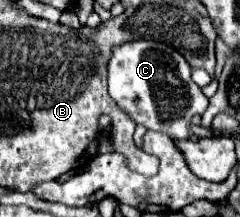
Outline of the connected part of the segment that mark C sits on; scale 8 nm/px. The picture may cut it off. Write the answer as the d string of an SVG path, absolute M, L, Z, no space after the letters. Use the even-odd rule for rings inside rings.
M146 39L128 41L112 49L108 61L108 91L138 125L176 139L186 139L190 135L190 119L202 115L208 107L208 97L190 79L190 67L184 57L164 43Z

